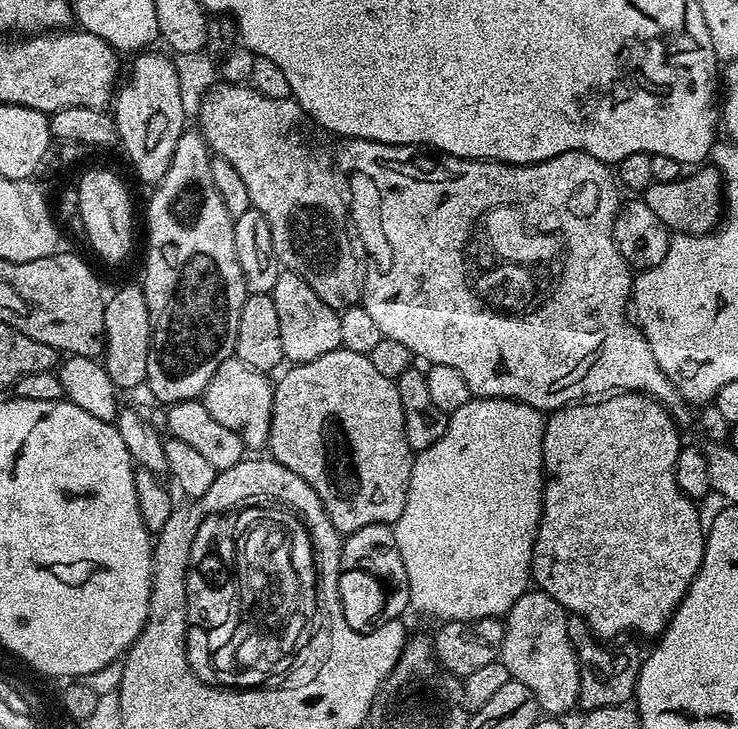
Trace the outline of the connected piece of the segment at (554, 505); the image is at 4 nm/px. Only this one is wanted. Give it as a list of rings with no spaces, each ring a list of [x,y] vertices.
[[[618,392],[609,394],[603,398],[597,399],[595,402],[577,402],[569,404],[566,408],[557,408],[555,412],[547,417],[544,425],[544,498],[540,510],[540,525],[536,529],[536,541],[532,547],[532,572],[531,579],[534,581],[535,587],[539,591],[544,592],[550,598],[554,598],[564,608],[565,612],[580,616],[588,623],[588,628],[592,631],[593,637],[597,641],[612,640],[615,636],[620,636],[623,632],[637,632],[640,636],[659,637],[660,633],[668,627],[672,621],[672,616],[676,613],[676,608],[683,602],[688,588],[694,582],[694,578],[698,574],[698,570],[702,566],[702,558],[704,557],[704,541],[706,539],[706,524],[700,521],[700,512],[697,505],[686,494],[682,494],[682,490],[676,481],[676,463],[678,462],[678,454],[682,447],[680,441],[681,429],[675,420],[672,419],[672,413],[668,411],[664,405],[659,404],[652,397],[644,395],[643,392]]]

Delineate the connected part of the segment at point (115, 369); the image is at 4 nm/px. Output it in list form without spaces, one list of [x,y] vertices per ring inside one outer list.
[[[128,284],[122,287],[104,305],[105,351],[102,362],[117,389],[130,390],[146,382],[146,358],[149,356],[149,308],[146,306],[143,287]]]

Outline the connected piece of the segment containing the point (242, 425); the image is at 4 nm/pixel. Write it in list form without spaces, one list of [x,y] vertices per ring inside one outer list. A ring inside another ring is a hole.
[[[235,358],[222,362],[210,378],[202,397],[202,403],[210,415],[222,426],[226,426],[238,434],[238,438],[244,443],[245,449],[263,449],[268,443],[270,434],[270,422],[272,421],[272,389],[273,381],[263,372],[255,372],[248,368],[242,361]]]

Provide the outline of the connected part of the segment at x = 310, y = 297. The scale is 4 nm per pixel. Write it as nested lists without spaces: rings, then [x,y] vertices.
[[[281,271],[278,282],[274,282],[274,290],[270,293],[274,298],[274,306],[278,309],[278,326],[282,326],[282,350],[284,360],[305,364],[307,360],[318,358],[322,354],[330,354],[340,343],[340,318],[337,309],[326,306],[310,286],[298,274]]]

